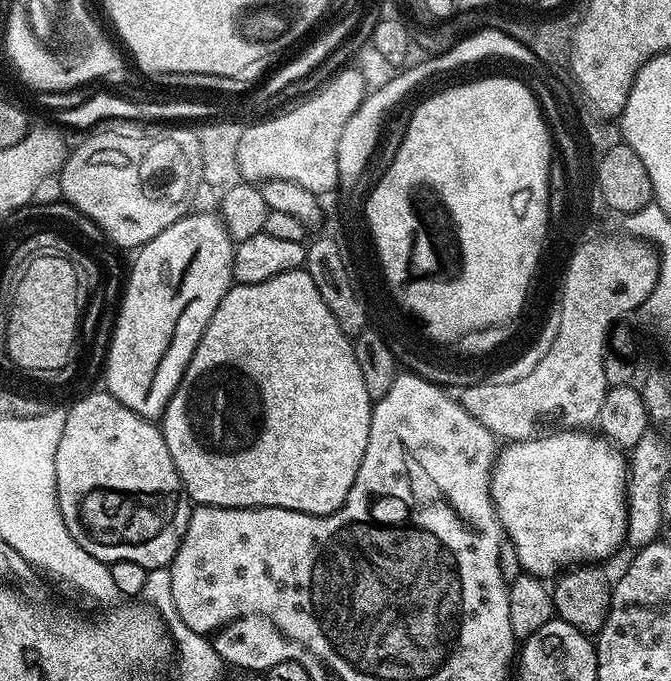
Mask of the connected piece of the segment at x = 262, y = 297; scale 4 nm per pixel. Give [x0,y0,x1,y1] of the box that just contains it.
[162,268,373,516]

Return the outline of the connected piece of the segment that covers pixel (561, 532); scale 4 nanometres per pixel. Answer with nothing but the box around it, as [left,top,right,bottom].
[492,430,628,578]

